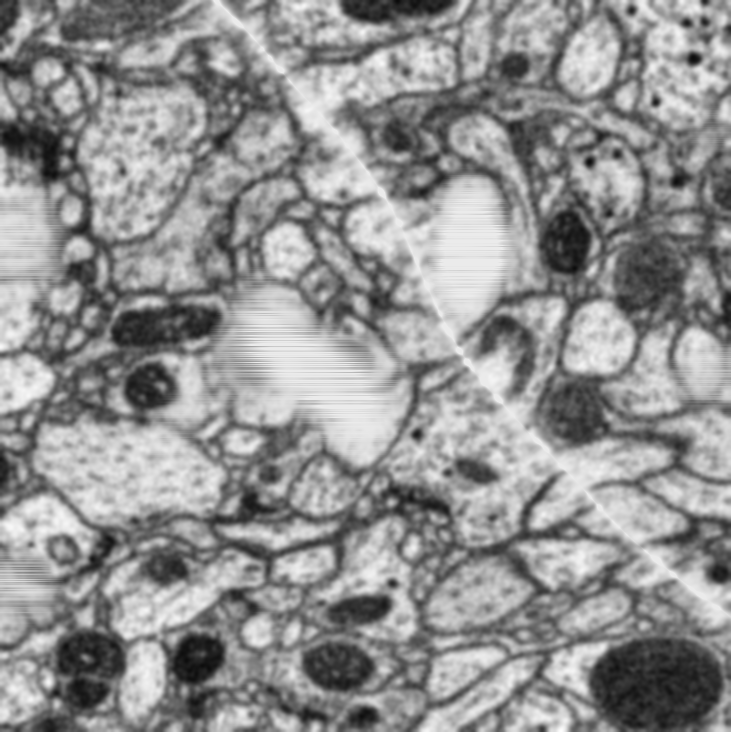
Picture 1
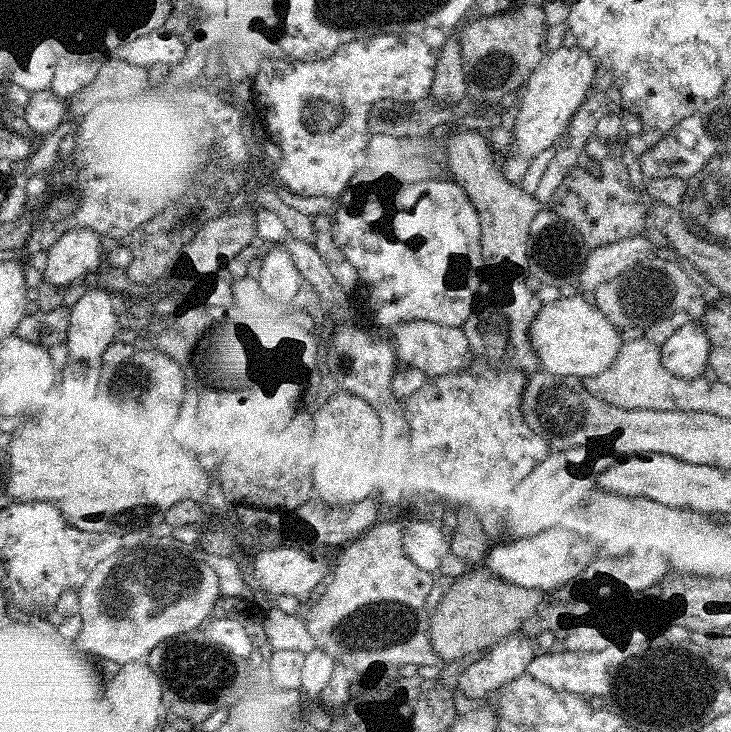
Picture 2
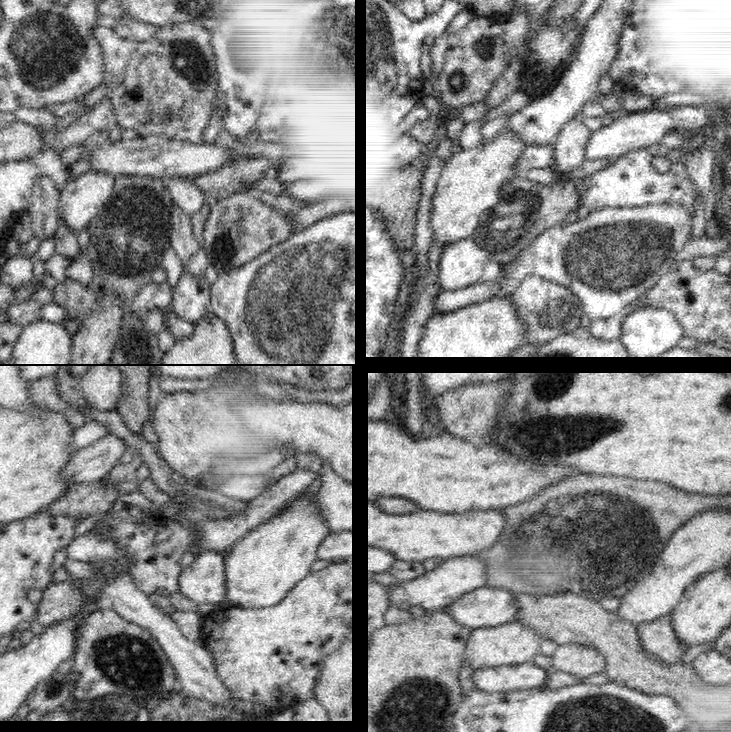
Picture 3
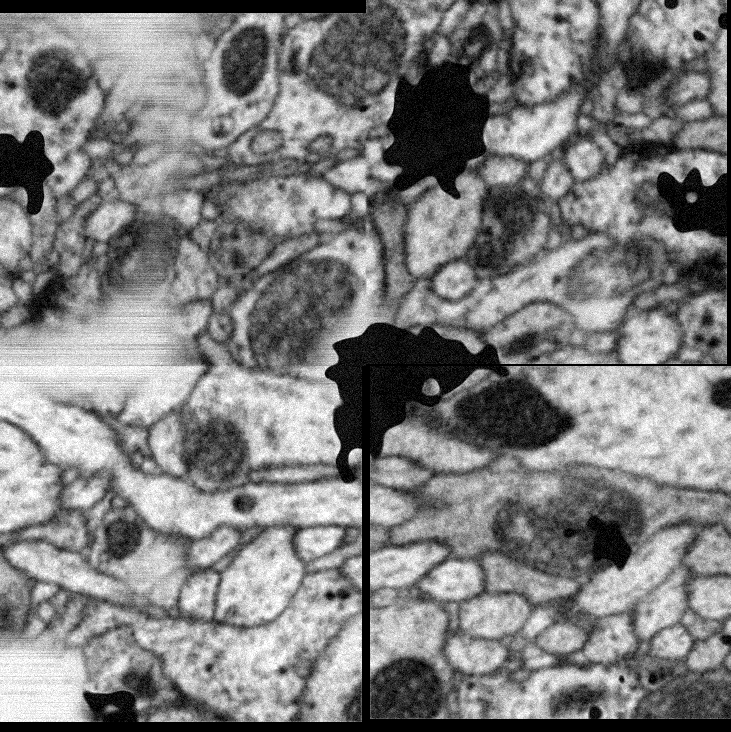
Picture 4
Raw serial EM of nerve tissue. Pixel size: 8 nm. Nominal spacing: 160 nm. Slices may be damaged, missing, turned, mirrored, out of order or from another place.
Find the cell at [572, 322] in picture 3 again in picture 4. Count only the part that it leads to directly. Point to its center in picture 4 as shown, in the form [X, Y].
[536, 329]

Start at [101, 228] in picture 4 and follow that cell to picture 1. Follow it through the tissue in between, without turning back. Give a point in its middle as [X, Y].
[66, 300]

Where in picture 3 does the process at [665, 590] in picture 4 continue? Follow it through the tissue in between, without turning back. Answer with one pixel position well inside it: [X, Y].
[710, 604]

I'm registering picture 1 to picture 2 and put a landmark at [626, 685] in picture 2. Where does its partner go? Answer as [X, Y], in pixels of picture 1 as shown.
[611, 678]

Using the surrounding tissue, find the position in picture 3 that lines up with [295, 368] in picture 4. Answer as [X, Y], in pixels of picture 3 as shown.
[290, 383]

